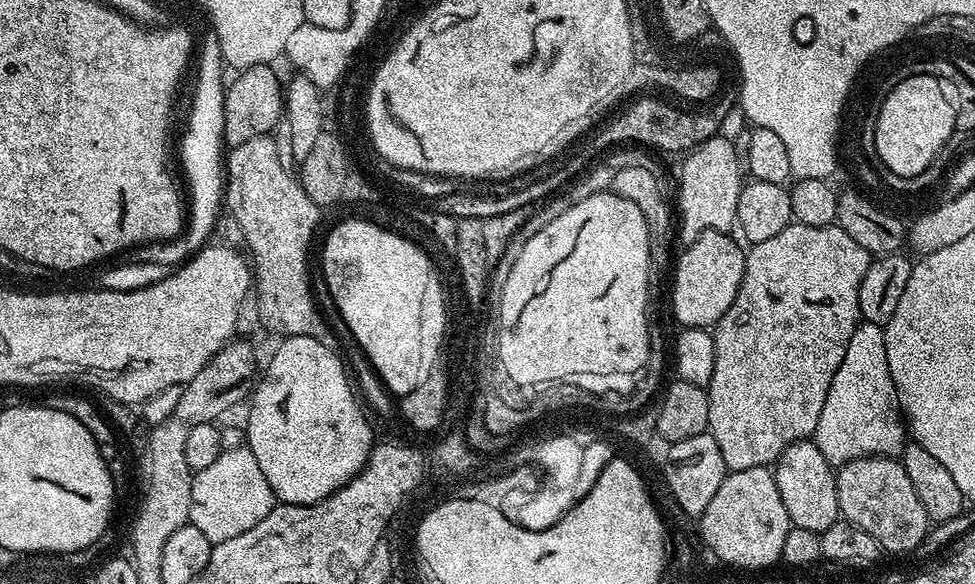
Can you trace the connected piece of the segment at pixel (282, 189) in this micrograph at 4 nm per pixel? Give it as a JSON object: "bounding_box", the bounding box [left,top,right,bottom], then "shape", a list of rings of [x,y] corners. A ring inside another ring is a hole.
{"bounding_box":[224,134,326,338],"shape":[[[272,134],[255,136],[227,153],[224,190],[226,210],[234,214],[245,234],[245,245],[250,253],[251,267],[254,269],[254,296],[256,292],[256,308],[260,311],[261,322],[270,331],[277,332],[277,337],[280,338],[320,338],[325,335],[323,332],[326,332],[326,321],[318,307],[318,300],[312,297],[312,284],[308,281],[308,243],[316,232],[316,223],[320,220],[322,208],[309,198],[299,179],[293,173],[292,176],[288,173],[287,166],[280,161],[280,148],[276,145],[274,137]]]}

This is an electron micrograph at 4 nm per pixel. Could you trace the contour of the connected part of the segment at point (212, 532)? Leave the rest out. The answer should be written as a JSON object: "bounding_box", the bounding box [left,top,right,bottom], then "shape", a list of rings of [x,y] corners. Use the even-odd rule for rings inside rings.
{"bounding_box":[188,446,274,545],"shape":[[[237,446],[225,448],[211,466],[193,475],[188,518],[214,545],[226,542],[226,538],[238,538],[238,534],[250,530],[250,526],[258,526],[273,506],[274,493],[258,466],[258,458],[254,458],[246,446]]]}

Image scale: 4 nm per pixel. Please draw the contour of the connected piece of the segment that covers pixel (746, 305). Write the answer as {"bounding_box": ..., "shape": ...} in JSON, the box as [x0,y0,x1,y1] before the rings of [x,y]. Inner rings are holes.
{"bounding_box":[706,222,870,472],"shape":[[[793,222],[786,225],[778,234],[774,234],[774,238],[766,238],[766,242],[758,242],[747,249],[738,294],[734,302],[730,302],[730,310],[726,310],[726,314],[722,314],[722,318],[714,326],[714,374],[706,386],[710,402],[708,431],[711,432],[714,442],[718,442],[718,450],[722,450],[722,462],[726,462],[729,472],[775,465],[776,459],[783,454],[786,446],[799,440],[807,440],[815,433],[818,414],[822,414],[822,406],[826,406],[830,382],[838,366],[842,366],[850,334],[854,334],[856,325],[862,320],[858,306],[858,290],[862,286],[862,278],[869,263],[870,253],[858,246],[858,242],[854,242],[854,238],[850,238],[850,234],[846,234],[846,230],[838,226],[819,228]]]}

